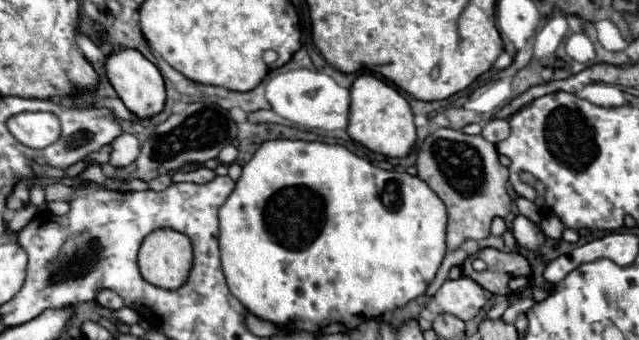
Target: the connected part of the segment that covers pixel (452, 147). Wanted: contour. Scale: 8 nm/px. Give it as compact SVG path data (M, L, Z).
M433 129L417 155L419 177L437 193L447 207L447 245L459 247L465 239L489 237L493 217L507 217L511 197L507 193L507 167L497 159L493 143L481 135L467 135L455 129Z

